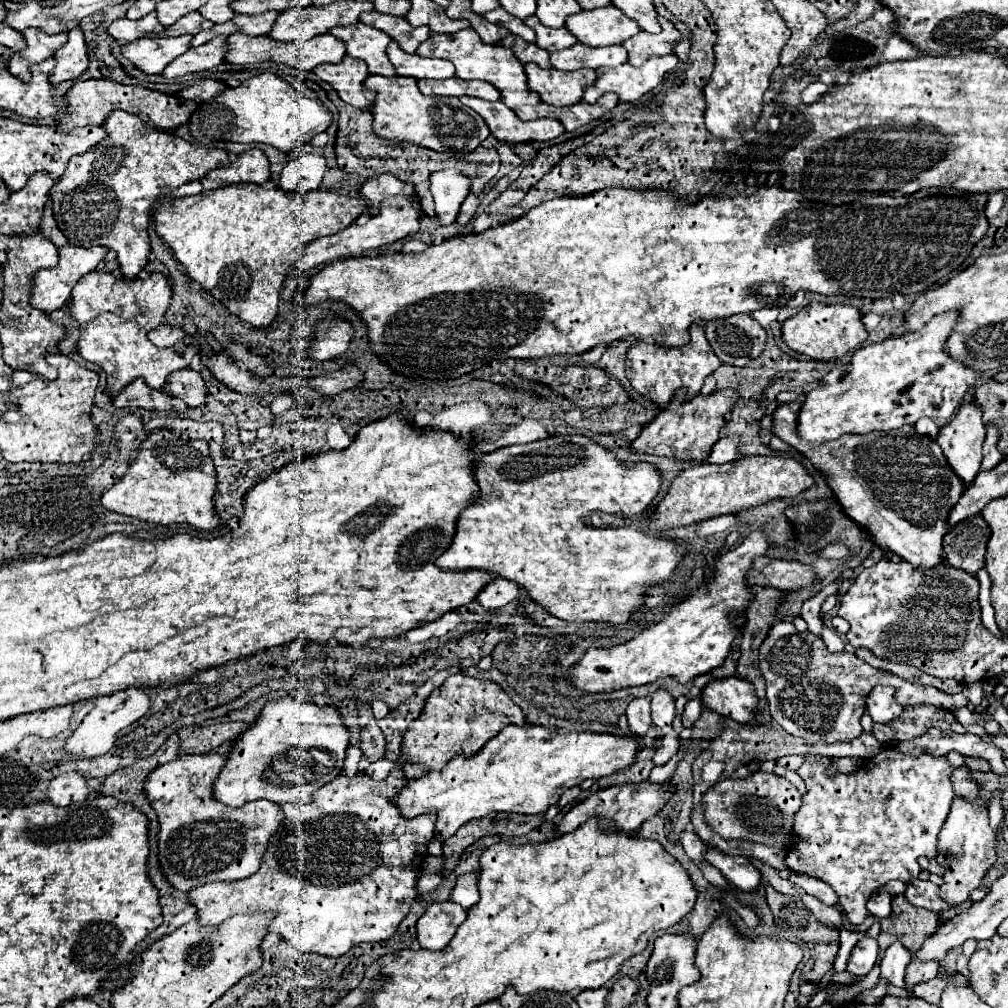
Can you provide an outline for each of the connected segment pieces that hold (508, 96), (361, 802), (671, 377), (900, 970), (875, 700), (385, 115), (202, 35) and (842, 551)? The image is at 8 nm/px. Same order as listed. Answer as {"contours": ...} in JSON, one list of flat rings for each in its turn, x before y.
{"contours":[[[471,28,461,30,457,34,431,34,415,52,417,56,425,58,441,58,453,62,457,76,463,80,483,80,493,84,501,92,501,102,509,108,521,106,521,104,537,104,535,92,527,86,527,76,523,72,523,64,513,56,511,48,499,46,499,44,481,44,481,38,471,32]],[[399,764,383,782,375,782,365,774,353,778,339,774,331,784,319,788,309,804,283,804,281,810,285,818,271,836,261,868,253,876,237,882,211,882,187,892,189,902,197,908,199,924,217,928,235,914,275,912,267,932,279,934,279,942,287,940,301,954,321,954,329,958,339,958,361,942,375,944,389,940,409,912,405,906,417,896,415,882,419,864,427,856,425,846,433,838,435,824,433,816,417,816,417,820,401,820,401,816,397,816,397,808,393,808,389,796,393,796,405,780]],[[697,324,691,326,691,342,685,344,683,348,663,348,657,344,647,344,647,342,635,342,631,350,627,352,627,362,631,364,627,368,627,378,641,396,653,400,657,406,665,408,671,398,675,396,677,390,685,388,687,400,695,398,709,374,713,374,719,366,721,360,715,356,715,352,709,348,709,342,705,340,705,330]],[[893,942,879,964,881,968,881,978,891,982,893,986,903,986,903,976,905,976,905,966,911,962,911,952,901,944]],[[875,686,867,696,867,712,871,714,873,722,891,722,901,712,903,706,895,700,893,686]],[[369,76,363,84,375,92,373,100,373,132,391,142,411,142,435,152,473,152,487,136,489,128,477,112,465,108,459,98,449,96,423,96,417,88,417,80,405,80,401,76]],[[263,12,263,14,255,14,255,16,241,16,237,14,233,20,225,22,225,24,219,24,219,26,213,26,211,30,205,30,205,32,199,32,193,36,191,40,191,46,201,46,209,40,213,40,215,36,223,34,223,36,231,36,231,34,247,34,247,36,263,36,263,34,269,34,269,30,273,28,275,20,277,20,279,12]],[[831,544,825,550,821,550,823,558,843,558,847,554,849,554,849,548,843,546,843,544]]]}

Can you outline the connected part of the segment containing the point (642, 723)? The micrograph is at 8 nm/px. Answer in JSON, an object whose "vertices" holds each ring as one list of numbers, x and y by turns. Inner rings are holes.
{"vertices":[[637,698,633,702,629,702,625,716,629,722,629,730,631,736,635,738,645,738,649,728,651,728,651,716,649,716,649,698]]}

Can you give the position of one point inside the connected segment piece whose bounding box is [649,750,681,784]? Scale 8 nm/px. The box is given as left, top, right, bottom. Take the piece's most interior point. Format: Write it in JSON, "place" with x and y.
{"place":[660,774]}

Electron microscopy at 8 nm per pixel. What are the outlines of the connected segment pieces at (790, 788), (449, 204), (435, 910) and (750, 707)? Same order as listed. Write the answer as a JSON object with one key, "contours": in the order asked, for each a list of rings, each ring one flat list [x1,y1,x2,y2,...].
{"contours":[[[757,770,741,780,719,780,703,798,707,824,723,838,761,842,775,848,787,848,791,842,793,816,801,808,799,790,785,778]],[[439,170,431,174,435,212,443,226,455,222,465,196,471,192,469,188,471,188,471,180,457,170]],[[451,900,431,904,417,922,417,940,419,940,421,948,443,950,451,942,451,938,457,930,453,920,459,918,459,924,461,924,465,920,465,916,467,916,467,912]],[[731,676,709,682,701,690,701,702,709,710,725,718,747,724,755,720,755,708,759,704,759,698,753,692,753,684]]]}

